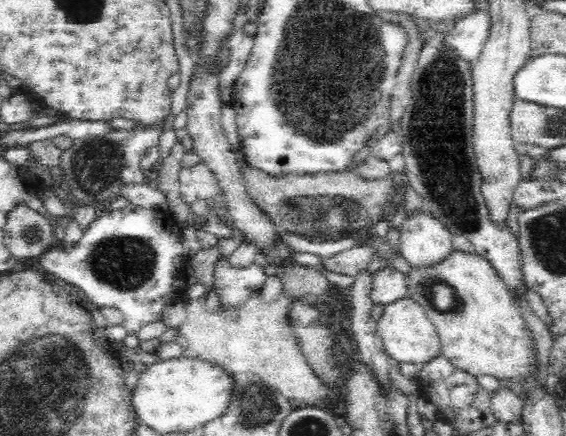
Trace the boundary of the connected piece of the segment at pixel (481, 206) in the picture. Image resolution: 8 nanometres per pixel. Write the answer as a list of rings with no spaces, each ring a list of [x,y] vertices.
[[[430,28],[424,33],[424,41],[418,53],[418,63],[414,65],[414,71],[410,75],[410,89],[412,98],[400,119],[399,133],[402,142],[401,154],[405,157],[405,168],[402,180],[409,183],[422,197],[425,207],[438,221],[441,221],[452,236],[462,235],[466,241],[474,245],[478,255],[484,257],[504,281],[510,296],[515,301],[518,297],[524,297],[528,293],[527,283],[523,269],[522,252],[518,237],[512,234],[510,227],[504,220],[490,218],[490,205],[486,204],[482,195],[482,183],[484,176],[478,168],[476,150],[473,142],[473,82],[471,79],[470,62],[464,56],[458,54],[454,46],[448,46],[448,32]]]

